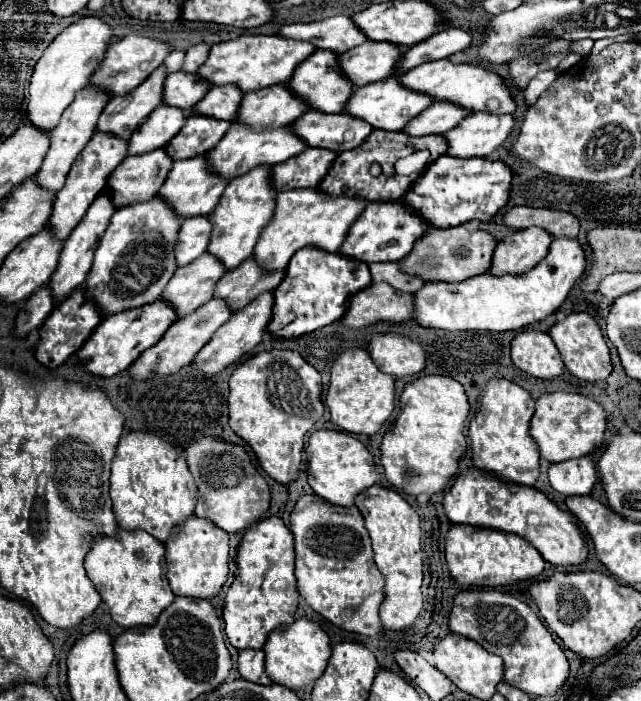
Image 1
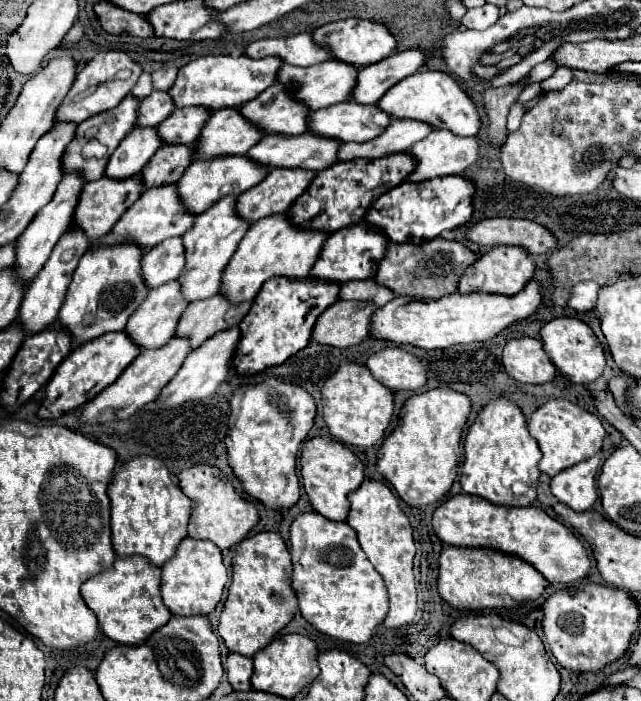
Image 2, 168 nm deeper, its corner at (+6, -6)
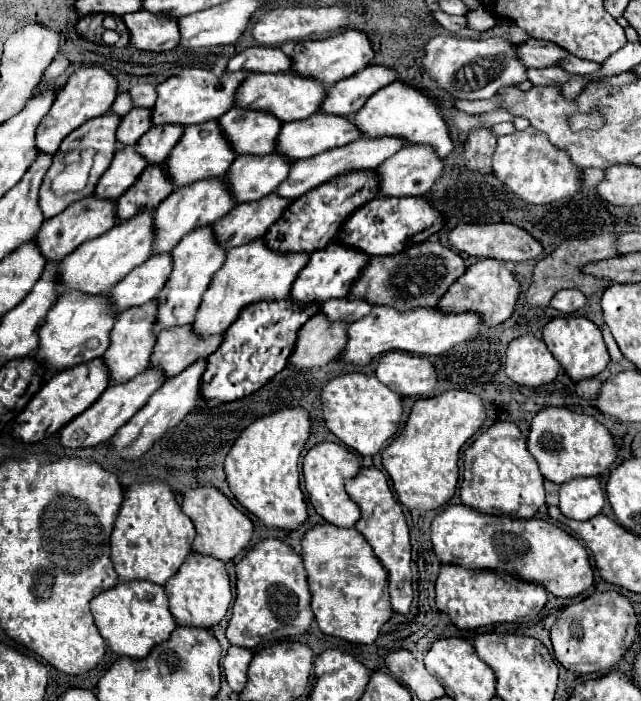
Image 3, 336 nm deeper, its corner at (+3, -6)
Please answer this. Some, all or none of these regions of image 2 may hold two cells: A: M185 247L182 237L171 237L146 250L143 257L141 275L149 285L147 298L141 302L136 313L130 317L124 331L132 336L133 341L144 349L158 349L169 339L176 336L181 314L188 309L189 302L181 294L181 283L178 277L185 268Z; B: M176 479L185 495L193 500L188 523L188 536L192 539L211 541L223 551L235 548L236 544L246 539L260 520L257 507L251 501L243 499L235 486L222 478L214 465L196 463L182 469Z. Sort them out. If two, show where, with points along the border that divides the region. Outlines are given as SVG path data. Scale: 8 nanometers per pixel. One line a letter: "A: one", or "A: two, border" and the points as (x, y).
A: two, border (177, 279), (168, 280), (150, 289)
B: one

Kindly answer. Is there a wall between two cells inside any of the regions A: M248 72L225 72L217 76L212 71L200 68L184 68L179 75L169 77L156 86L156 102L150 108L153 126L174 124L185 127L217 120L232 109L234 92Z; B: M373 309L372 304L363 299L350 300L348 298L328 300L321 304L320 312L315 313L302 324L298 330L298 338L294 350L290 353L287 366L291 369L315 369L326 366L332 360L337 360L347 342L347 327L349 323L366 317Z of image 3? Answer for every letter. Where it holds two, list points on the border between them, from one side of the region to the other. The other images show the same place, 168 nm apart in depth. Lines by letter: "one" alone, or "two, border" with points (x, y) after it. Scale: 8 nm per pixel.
A: one
B: two, border (320, 311), (330, 323), (342, 322), (347, 324)

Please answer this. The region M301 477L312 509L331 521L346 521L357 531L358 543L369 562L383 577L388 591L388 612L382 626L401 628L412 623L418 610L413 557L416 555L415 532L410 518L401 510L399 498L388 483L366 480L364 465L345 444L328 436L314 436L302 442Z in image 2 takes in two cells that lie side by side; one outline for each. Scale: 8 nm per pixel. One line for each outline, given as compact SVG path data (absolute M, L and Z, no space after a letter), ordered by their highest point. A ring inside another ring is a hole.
M314 436L302 442L300 450L301 477L312 509L331 521L346 521L350 511L349 493L359 489L364 480L364 465L357 455L345 444L328 436Z
M364 480L359 489L349 493L350 511L346 523L357 531L358 543L369 562L383 577L388 591L388 612L382 626L401 628L412 623L418 610L413 557L416 555L415 532L410 518L401 510L399 498L388 483Z

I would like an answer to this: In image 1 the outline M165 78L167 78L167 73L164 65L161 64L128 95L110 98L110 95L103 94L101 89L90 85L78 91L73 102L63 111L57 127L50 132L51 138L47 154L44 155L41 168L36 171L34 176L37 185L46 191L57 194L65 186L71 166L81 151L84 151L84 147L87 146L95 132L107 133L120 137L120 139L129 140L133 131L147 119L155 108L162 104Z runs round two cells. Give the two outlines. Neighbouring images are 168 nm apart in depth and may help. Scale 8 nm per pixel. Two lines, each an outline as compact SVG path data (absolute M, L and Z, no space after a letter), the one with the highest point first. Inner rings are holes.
M164 65L155 69L141 85L128 95L110 98L99 114L96 132L129 140L131 134L163 102Z
M87 85L76 93L73 102L63 111L57 127L50 132L51 138L47 154L44 155L41 168L36 171L34 176L37 185L40 185L42 189L57 194L65 186L71 166L78 155L81 154L81 151L84 151L84 147L87 146L92 135L95 134L99 114L101 114L108 101L110 101L110 95L103 94L101 89L94 86Z

